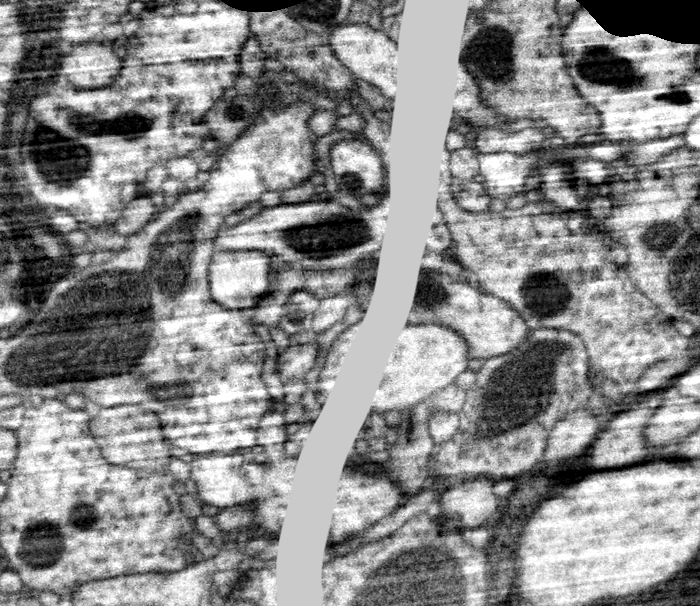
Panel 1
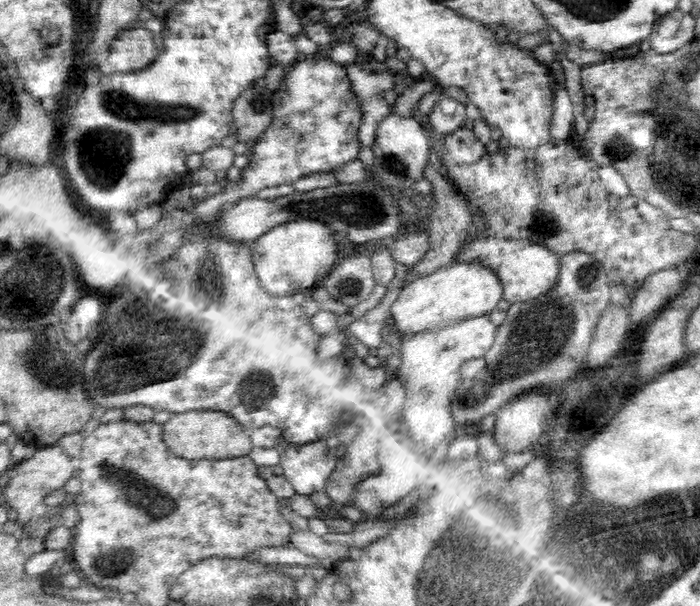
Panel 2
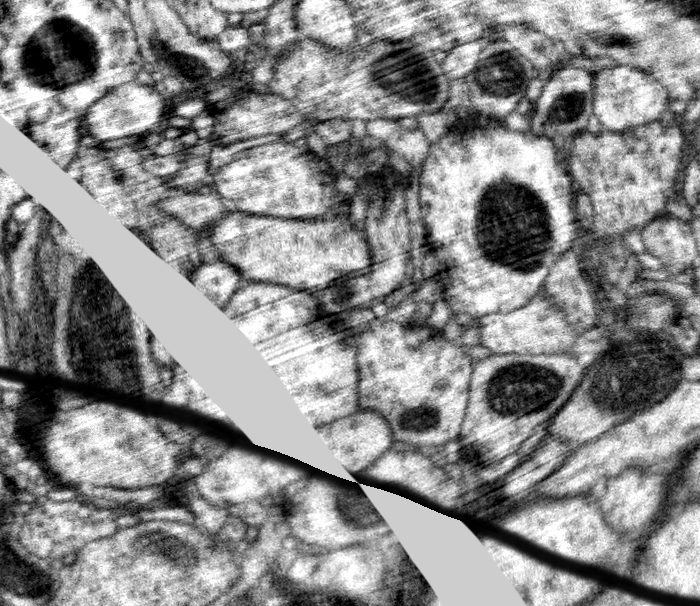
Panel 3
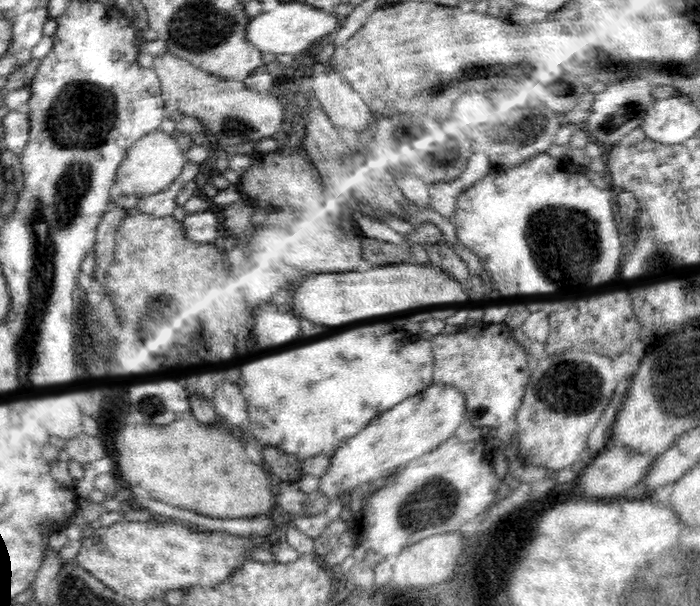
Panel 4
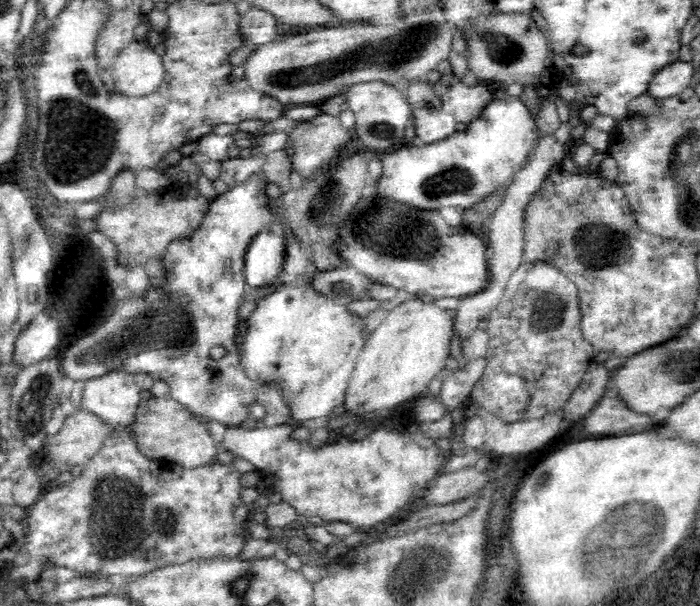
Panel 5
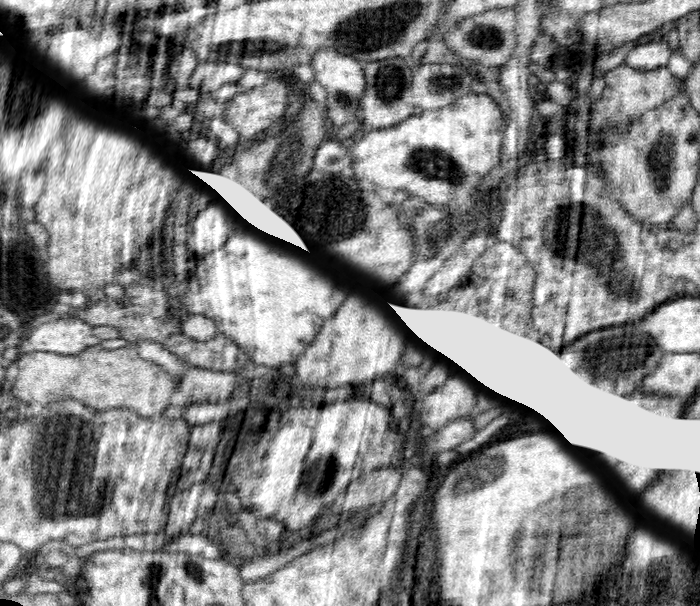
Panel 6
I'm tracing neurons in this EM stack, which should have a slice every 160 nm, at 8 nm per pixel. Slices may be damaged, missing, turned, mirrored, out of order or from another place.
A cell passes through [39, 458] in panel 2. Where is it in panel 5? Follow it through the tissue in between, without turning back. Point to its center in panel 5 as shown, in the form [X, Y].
[82, 435]

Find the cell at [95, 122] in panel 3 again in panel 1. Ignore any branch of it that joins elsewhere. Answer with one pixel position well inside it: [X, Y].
[92, 65]

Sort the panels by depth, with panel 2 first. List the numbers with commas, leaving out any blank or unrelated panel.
2, 1, 5, 6, 4, 3

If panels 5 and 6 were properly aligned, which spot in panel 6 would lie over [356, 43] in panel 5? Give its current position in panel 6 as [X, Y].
[337, 15]

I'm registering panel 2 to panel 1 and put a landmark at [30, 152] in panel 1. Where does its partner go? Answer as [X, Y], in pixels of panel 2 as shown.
[65, 155]

